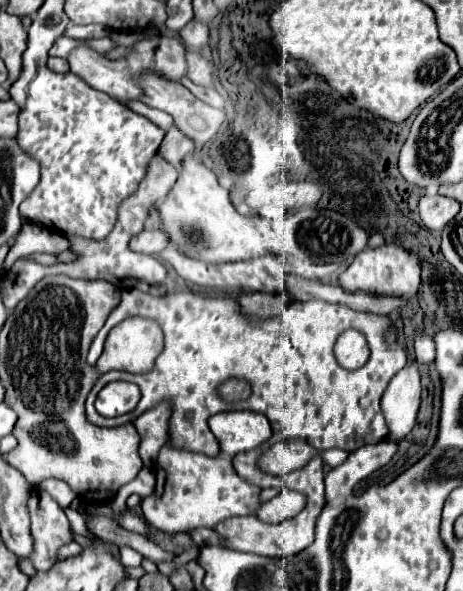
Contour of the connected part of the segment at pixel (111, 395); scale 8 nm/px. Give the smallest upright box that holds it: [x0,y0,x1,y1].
[95,382,141,416]

